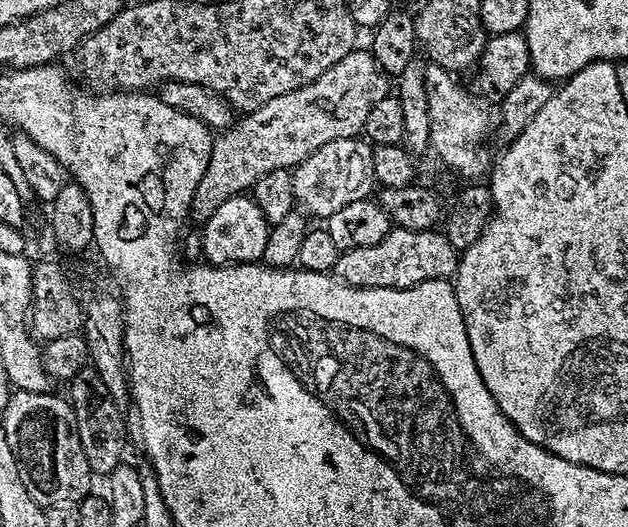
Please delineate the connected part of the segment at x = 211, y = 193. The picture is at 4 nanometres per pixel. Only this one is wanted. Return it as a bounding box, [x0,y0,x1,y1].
[190,47,392,223]

